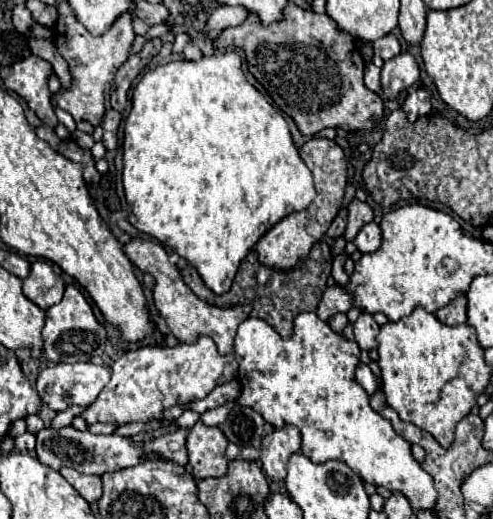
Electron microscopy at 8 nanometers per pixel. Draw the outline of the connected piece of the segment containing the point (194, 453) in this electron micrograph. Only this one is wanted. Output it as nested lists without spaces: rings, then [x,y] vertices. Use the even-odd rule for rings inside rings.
[[[196,422],[186,440],[192,476],[196,480],[204,480],[208,476],[224,476],[228,460],[224,450],[228,446],[226,436],[220,428],[204,426],[204,422]]]

